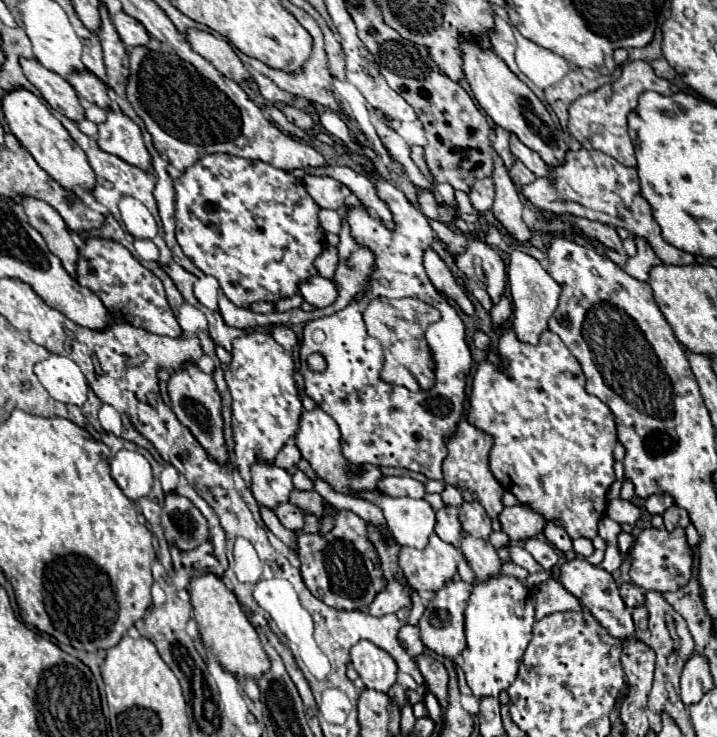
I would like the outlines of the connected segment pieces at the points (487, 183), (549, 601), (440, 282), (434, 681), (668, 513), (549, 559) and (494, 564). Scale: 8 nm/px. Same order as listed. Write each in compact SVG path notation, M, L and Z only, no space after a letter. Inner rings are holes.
M487 176L487 178L481 178L481 180L475 180L471 190L467 192L469 194L469 200L473 204L473 208L477 212L485 212L487 208L493 206L493 196L495 196L495 186L493 186L493 178Z
M553 578L535 586L535 598L537 598L537 610L535 610L537 620L541 620L543 616L549 616L553 612L583 610L581 602L573 594L565 592L565 588L561 588L561 584Z
M435 250L425 252L423 266L425 266L425 272L427 272L431 284L433 284L441 294L445 294L445 296L449 296L451 300L455 300L465 314L473 314L473 312L475 312L471 300L469 300L469 298L465 296L465 292L457 286L451 270L449 270L447 264L437 256Z
M421 654L421 656L413 658L413 660L415 660L419 672L423 674L427 688L437 696L439 704L445 706L445 696L447 696L447 672L445 672L445 666L439 660L431 658L429 654Z
M675 504L663 512L663 520L665 520L665 526L667 528L675 528L675 526L683 526L685 528L685 526L691 524L689 514L683 508L675 506Z
M529 538L529 540L525 540L525 550L527 550L545 570L553 570L553 568L557 566L559 556L557 556L555 548L553 548L549 542L545 542L545 540L541 540L541 538Z
M465 534L463 542L461 542L461 552L467 558L467 562L471 564L473 572L479 580L487 580L489 576L501 574L501 560L489 540L481 540L481 538L473 538L473 536Z

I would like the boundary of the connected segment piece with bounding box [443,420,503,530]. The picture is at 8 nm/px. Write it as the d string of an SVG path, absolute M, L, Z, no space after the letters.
M461 420L455 428L455 432L445 440L447 446L447 458L443 460L443 478L447 484L461 488L461 490L469 490L485 508L485 512L489 512L489 516L493 518L493 530L501 530L501 524L497 520L499 512L503 510L503 488L501 484L497 484L497 480L493 480L493 474L489 472L489 444L493 444L493 440L489 440L489 436L481 436L481 432L477 432L477 428L473 428L467 420Z

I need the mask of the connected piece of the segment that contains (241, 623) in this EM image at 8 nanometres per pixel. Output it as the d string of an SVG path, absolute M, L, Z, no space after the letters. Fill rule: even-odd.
M211 572L191 578L187 590L191 594L193 616L199 624L201 640L213 650L213 654L217 656L217 662L229 672L233 672L237 678L247 678L247 676L259 678L261 672L269 668L269 658L259 642L255 628L249 624L247 616L243 614L237 596L231 590L227 590L223 580Z

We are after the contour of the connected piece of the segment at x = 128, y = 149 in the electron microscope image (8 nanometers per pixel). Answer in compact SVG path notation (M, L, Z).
M107 108L107 120L99 124L97 144L101 150L113 152L141 170L151 164L151 156L143 144L139 126L121 110Z

